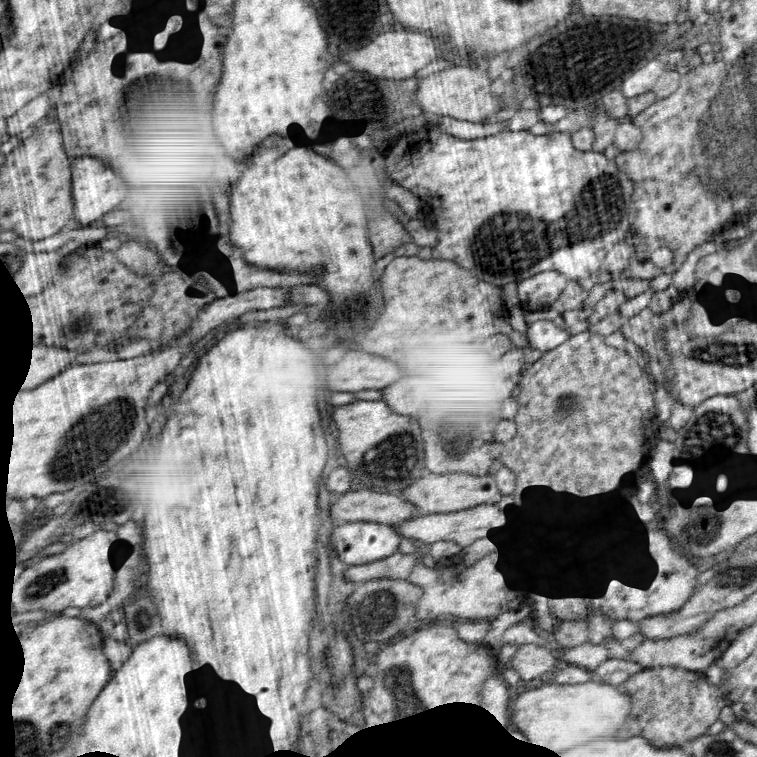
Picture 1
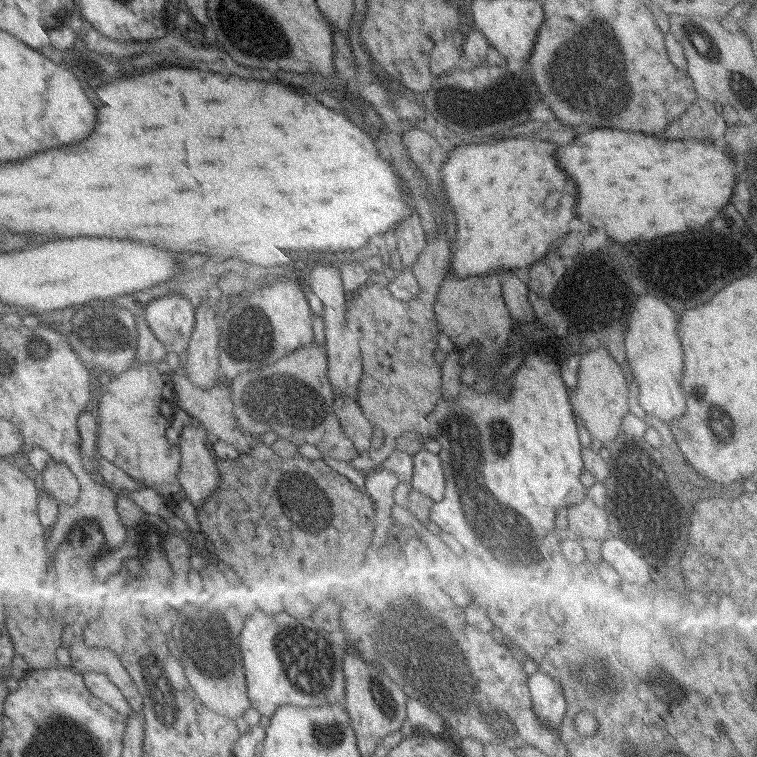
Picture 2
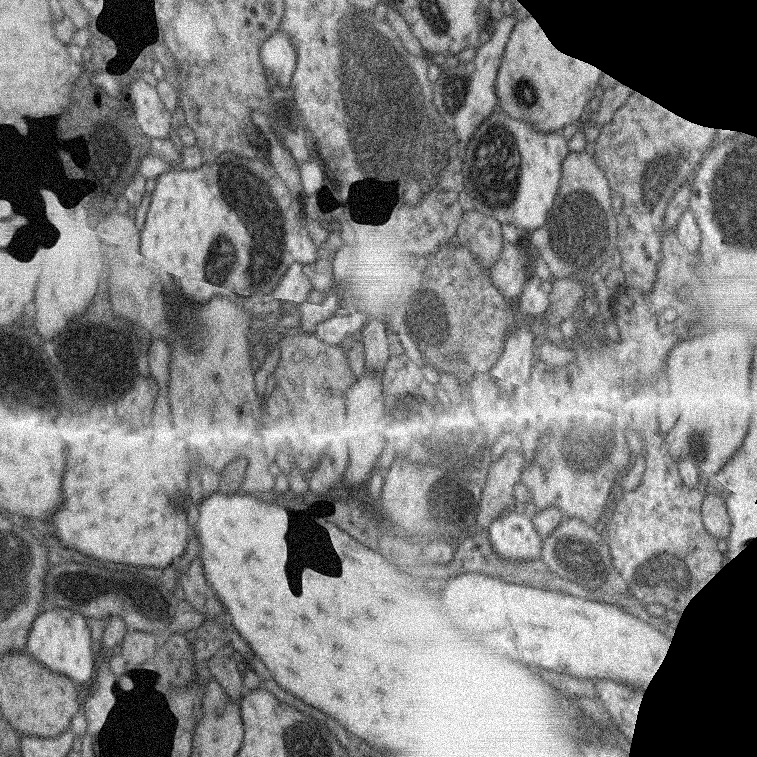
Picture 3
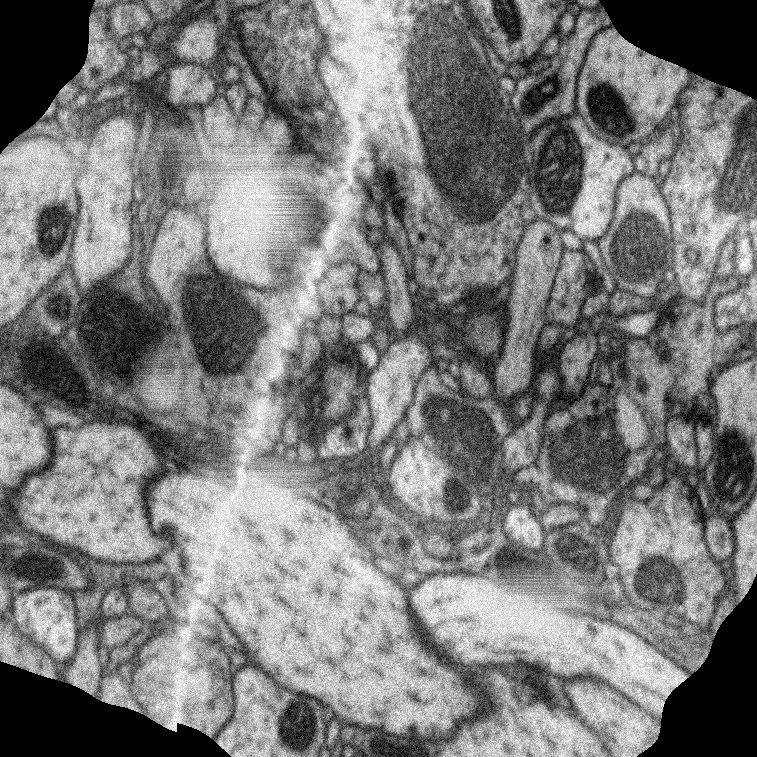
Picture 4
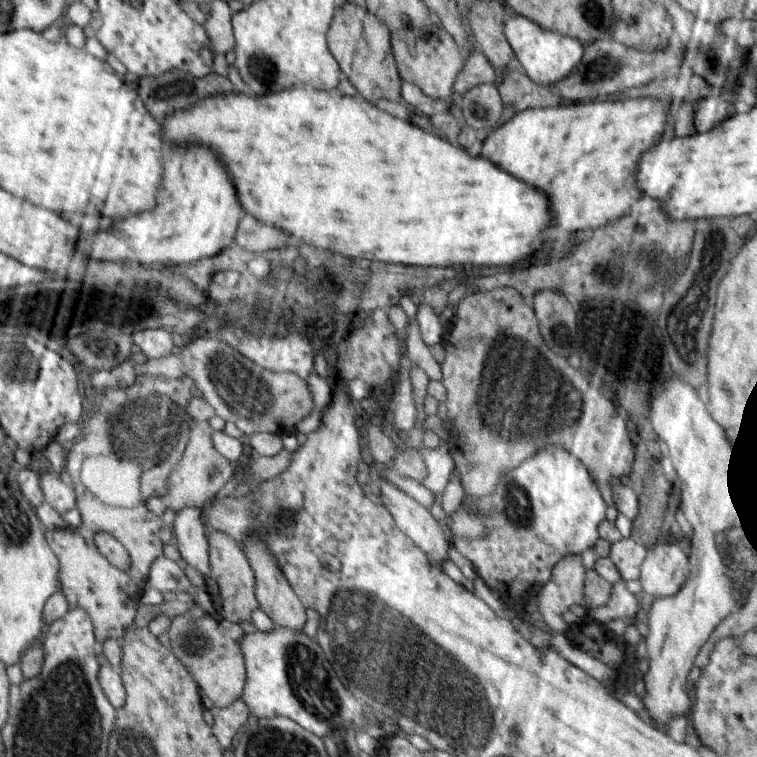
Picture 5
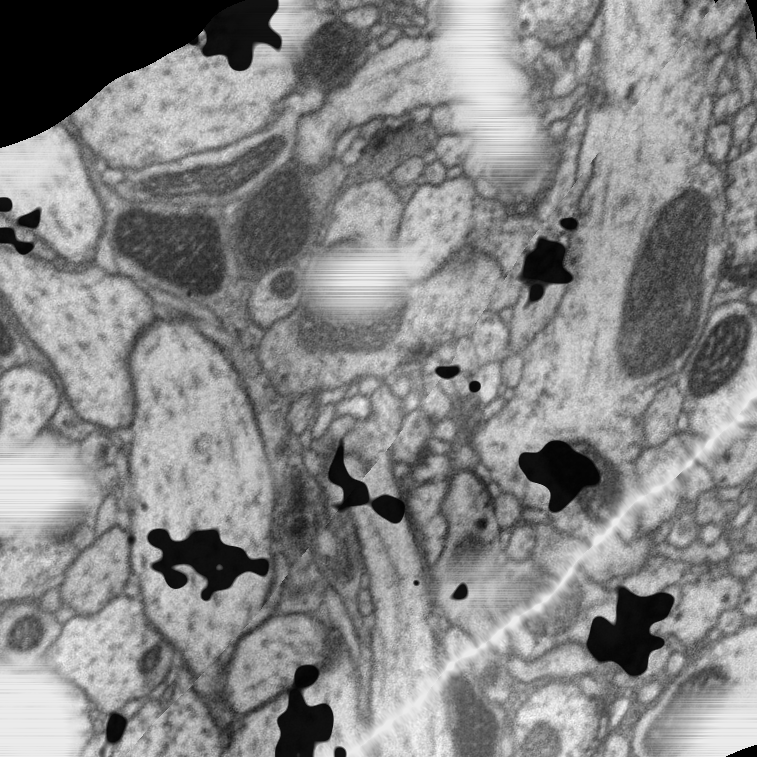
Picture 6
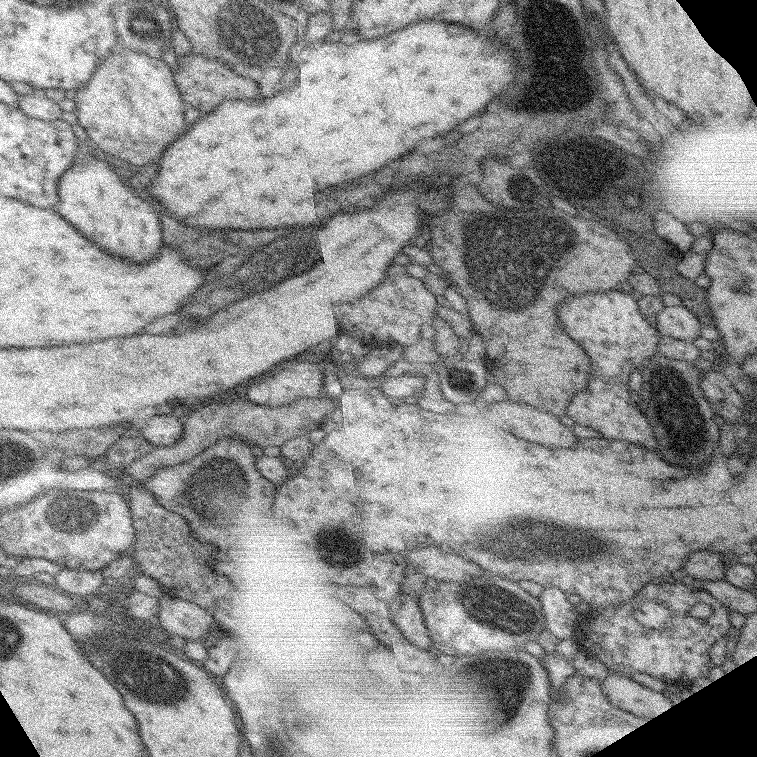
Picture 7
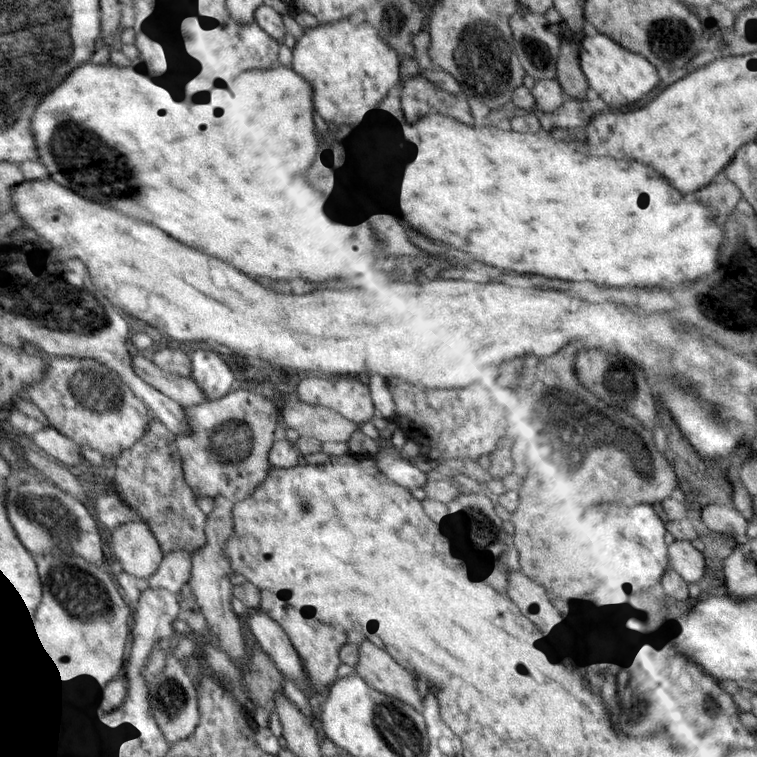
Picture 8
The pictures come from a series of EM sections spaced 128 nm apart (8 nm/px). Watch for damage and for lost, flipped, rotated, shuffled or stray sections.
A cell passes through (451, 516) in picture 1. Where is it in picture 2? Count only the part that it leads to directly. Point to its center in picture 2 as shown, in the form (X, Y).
(201, 477)

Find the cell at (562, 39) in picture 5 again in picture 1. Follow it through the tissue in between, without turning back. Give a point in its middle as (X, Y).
(97, 189)

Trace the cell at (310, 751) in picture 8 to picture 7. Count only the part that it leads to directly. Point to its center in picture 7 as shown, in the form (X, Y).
(390, 667)

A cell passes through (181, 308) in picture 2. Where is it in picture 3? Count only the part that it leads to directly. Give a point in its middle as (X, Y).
(511, 536)

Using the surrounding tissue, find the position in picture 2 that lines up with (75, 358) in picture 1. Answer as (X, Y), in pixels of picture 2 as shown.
(341, 1)

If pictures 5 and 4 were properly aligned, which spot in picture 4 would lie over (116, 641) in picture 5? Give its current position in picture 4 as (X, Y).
(710, 287)

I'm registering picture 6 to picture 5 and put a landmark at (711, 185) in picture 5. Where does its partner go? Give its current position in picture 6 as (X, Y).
(79, 212)

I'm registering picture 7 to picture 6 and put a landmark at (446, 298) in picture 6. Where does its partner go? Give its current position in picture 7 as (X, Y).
(524, 340)

